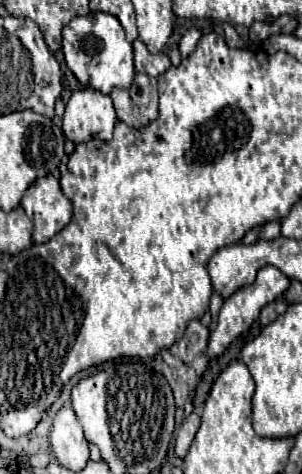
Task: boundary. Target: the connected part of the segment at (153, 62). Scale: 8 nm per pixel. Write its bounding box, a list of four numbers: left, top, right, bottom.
[133,39,171,77]

